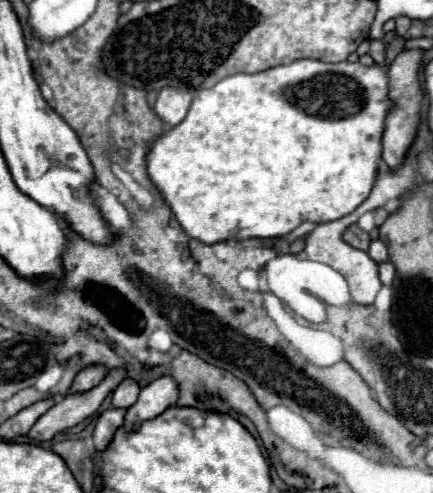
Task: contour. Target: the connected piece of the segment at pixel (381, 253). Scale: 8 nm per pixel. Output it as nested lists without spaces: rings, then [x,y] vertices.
[[[372,240],[368,254],[370,254],[370,258],[372,258],[374,262],[378,262],[378,264],[388,260],[388,250],[386,250],[386,244],[384,244],[382,240]]]

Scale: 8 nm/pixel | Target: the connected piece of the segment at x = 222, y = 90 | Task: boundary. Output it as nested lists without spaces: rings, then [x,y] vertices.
[[[296,60],[292,64],[274,66],[264,72],[256,74],[234,74],[222,78],[216,86],[208,90],[200,90],[192,106],[186,114],[186,118],[166,130],[162,136],[150,142],[150,150],[146,154],[146,168],[152,184],[158,188],[162,200],[170,206],[172,214],[180,222],[182,230],[204,244],[216,244],[230,238],[246,240],[246,238],[278,238],[290,234],[294,228],[298,228],[302,222],[332,222],[342,216],[348,216],[354,212],[370,194],[374,186],[374,178],[380,166],[382,158],[382,132],[384,132],[384,118],[386,112],[392,108],[392,102],[388,98],[388,74],[380,66],[362,66],[360,62],[338,62],[328,64],[320,60]]]

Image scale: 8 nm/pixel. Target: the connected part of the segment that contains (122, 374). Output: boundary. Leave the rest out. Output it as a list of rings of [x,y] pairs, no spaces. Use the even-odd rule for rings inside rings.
[[[112,368],[108,370],[102,384],[94,386],[90,392],[68,392],[60,398],[44,416],[30,430],[30,438],[34,440],[52,440],[54,434],[64,432],[66,428],[76,426],[84,418],[92,416],[102,400],[126,378],[126,368]]]

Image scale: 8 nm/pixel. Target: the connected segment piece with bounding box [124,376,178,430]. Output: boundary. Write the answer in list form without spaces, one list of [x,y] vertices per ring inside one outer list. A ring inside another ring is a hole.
[[[160,376],[142,388],[136,404],[128,408],[124,418],[124,426],[128,430],[136,430],[144,420],[160,416],[168,406],[174,406],[178,400],[178,384],[174,384],[172,376]]]

